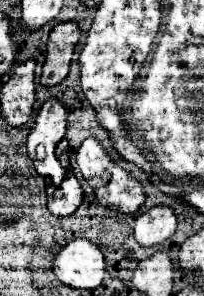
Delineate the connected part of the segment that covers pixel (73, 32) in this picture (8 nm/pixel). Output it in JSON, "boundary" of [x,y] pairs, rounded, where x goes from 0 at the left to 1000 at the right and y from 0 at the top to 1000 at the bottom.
{"boundary":[[[348,68],[289,74],[250,101],[240,142],[230,142],[230,203],[221,203],[211,243],[201,243],[211,291],[270,291],[328,257],[338,216],[358,196],[358,169],[368,169],[368,149],[387,142],[387,128],[397,128],[387,81],[348,74]]]}

